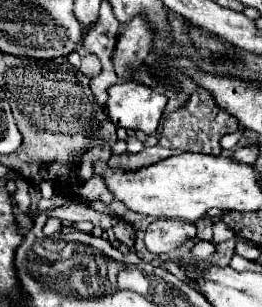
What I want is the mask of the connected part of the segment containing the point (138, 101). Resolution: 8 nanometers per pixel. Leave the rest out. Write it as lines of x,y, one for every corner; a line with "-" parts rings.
130,79
108,89
106,111
116,127
154,135
166,101
166,95

